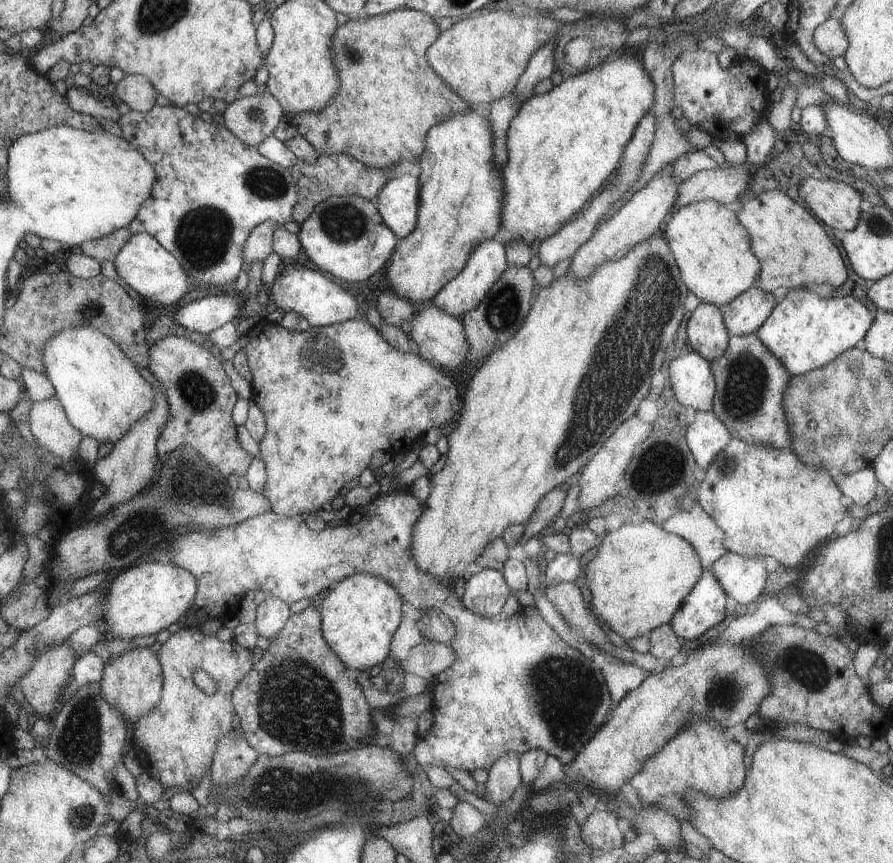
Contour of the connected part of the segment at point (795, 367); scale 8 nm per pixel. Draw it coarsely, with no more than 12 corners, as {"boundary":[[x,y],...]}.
{"boundary":[[788,290],[754,332],[795,376],[869,332],[857,296]]}

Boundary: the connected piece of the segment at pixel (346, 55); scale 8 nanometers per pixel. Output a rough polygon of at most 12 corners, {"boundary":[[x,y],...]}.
{"boundary":[[428,14],[339,26],[338,92],[283,116],[319,155],[418,162],[469,104],[426,61]]}

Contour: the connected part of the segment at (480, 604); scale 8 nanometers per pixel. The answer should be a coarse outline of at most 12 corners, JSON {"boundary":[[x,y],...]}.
{"boundary":[[499,571],[464,582],[461,601],[476,615],[498,618],[510,588]]}

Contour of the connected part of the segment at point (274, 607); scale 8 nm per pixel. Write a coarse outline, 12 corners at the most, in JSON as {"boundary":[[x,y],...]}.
{"boundary":[[275,595],[257,603],[253,631],[273,638],[289,606]]}

